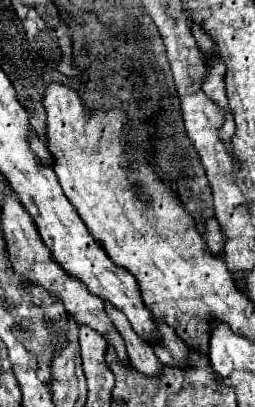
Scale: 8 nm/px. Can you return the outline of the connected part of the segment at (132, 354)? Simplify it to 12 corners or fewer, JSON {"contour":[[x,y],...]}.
{"contour":[[106,304],[106,314],[124,338],[132,368],[160,372],[150,344],[140,340],[128,318]]}

